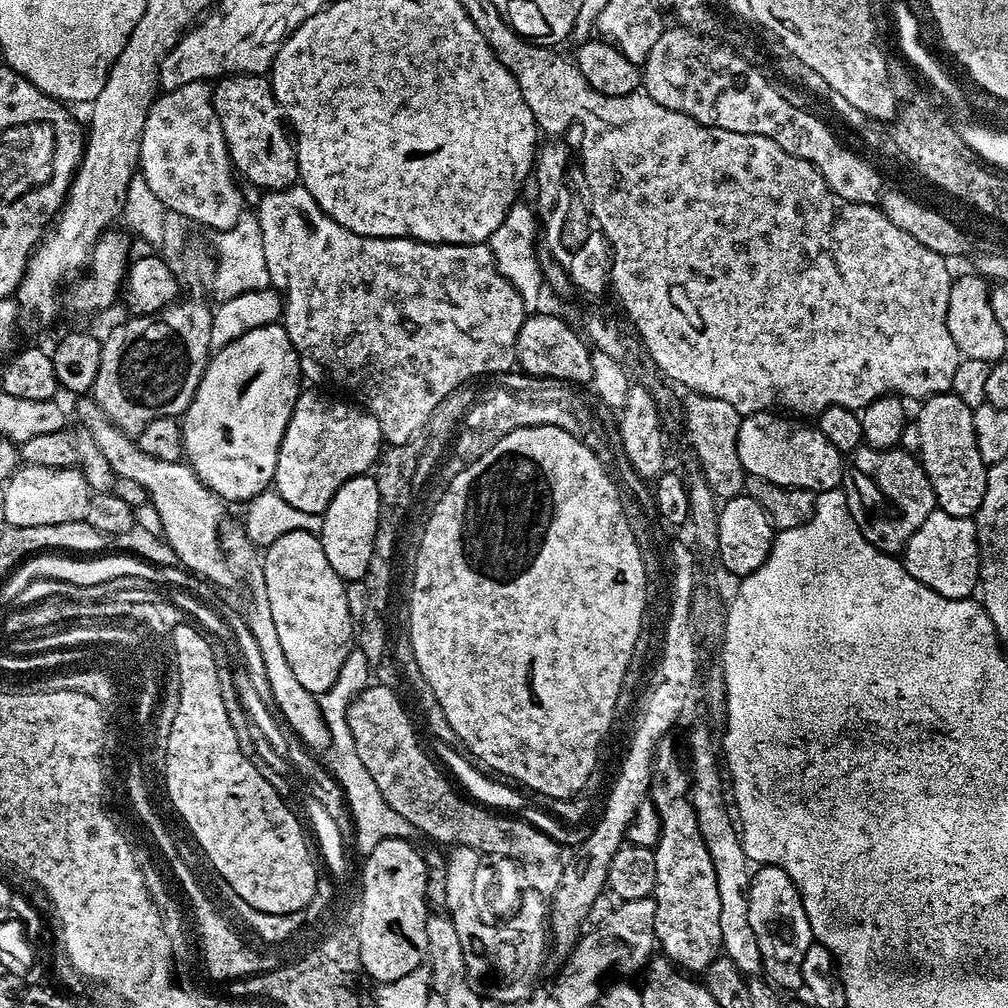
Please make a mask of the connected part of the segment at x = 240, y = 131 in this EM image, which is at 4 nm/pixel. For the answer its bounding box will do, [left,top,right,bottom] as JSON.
[212,74,290,144]

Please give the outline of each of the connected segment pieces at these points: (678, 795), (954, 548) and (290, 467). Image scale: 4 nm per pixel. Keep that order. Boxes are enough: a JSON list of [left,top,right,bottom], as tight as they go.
[[650,764,722,974],[902,511,980,600],[274,390,382,514]]

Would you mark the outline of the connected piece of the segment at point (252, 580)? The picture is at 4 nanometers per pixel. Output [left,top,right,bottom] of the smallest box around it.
[221,530,324,734]

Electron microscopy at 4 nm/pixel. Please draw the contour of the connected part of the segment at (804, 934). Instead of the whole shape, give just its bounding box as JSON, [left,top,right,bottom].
[748,864,814,989]

